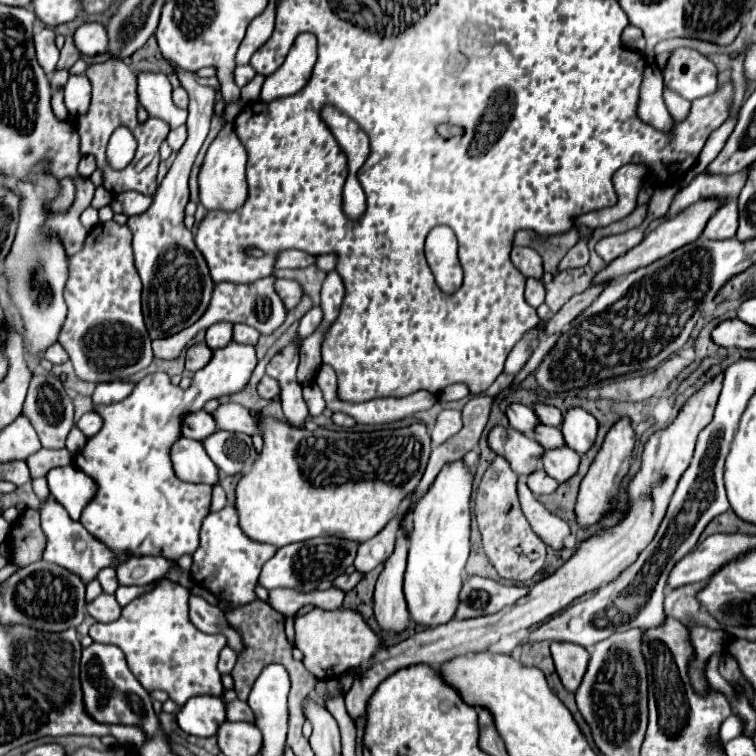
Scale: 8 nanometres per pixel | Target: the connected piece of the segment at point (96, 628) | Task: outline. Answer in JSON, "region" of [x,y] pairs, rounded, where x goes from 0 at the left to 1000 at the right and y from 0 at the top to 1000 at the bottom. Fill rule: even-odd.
{"region":[[[222,765],[209,767],[209,772],[177,791],[164,802],[161,815],[148,825],[124,825],[119,841],[132,852],[153,852],[169,873],[169,881],[180,899],[196,915],[217,913],[225,926],[243,934],[257,921],[294,921],[294,899],[286,884],[288,865],[299,854],[299,844],[291,839],[265,836],[249,817],[249,791],[251,780]],[[201,892],[198,899],[183,897]]]}

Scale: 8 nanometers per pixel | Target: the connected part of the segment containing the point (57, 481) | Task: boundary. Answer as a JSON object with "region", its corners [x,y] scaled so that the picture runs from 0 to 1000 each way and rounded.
{"region":[[[98,614],[69,619],[63,624],[63,643],[74,664],[79,664],[95,688],[103,688],[111,669],[127,656],[127,635],[106,624]]]}

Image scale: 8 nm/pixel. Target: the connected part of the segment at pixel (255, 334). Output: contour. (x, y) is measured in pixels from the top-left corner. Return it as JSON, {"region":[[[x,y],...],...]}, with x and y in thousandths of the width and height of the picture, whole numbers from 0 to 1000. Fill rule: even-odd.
{"region":[[[312,429],[310,431],[310,450],[315,455],[331,455],[331,458],[339,458],[341,455],[341,447],[344,447],[344,439],[325,431],[325,429]]]}

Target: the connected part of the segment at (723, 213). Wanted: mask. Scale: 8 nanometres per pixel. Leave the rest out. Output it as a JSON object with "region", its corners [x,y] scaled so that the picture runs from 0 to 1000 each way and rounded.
{"region":[[[966,265],[958,272],[952,272],[947,283],[937,291],[929,312],[939,317],[958,317],[968,315],[974,310],[974,302],[976,302],[976,275],[974,265]]]}

